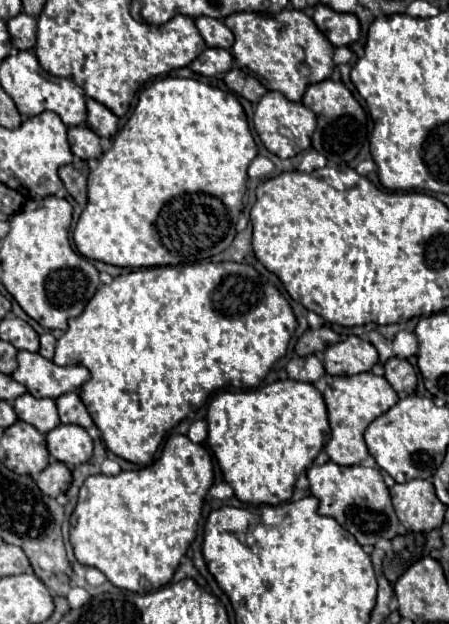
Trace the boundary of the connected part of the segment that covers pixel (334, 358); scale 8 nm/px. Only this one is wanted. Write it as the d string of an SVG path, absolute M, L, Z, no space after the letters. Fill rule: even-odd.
M355 335L327 347L327 351L323 353L325 373L333 377L349 377L363 371L371 371L377 361L377 349L369 341L359 339Z

